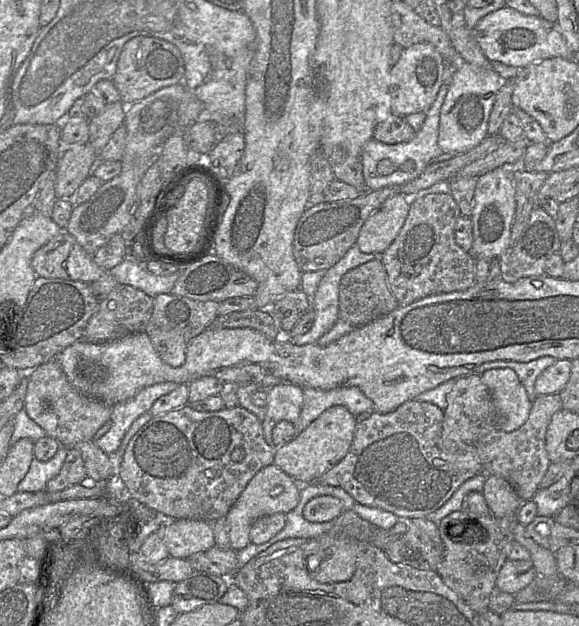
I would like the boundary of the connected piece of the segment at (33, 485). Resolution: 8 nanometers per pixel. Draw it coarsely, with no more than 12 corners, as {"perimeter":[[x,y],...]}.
{"perimeter":[[69,448],[49,461],[33,458],[17,492],[43,491],[60,472]]}

